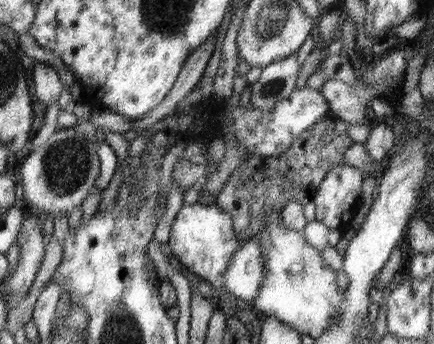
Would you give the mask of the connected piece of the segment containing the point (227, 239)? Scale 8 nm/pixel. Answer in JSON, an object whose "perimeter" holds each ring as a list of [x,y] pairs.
{"perimeter":[[[198,201],[186,205],[176,214],[169,234],[166,251],[199,280],[210,283],[214,288],[223,287],[228,265],[237,249],[244,244],[235,233],[232,215],[216,205],[204,205]]]}

